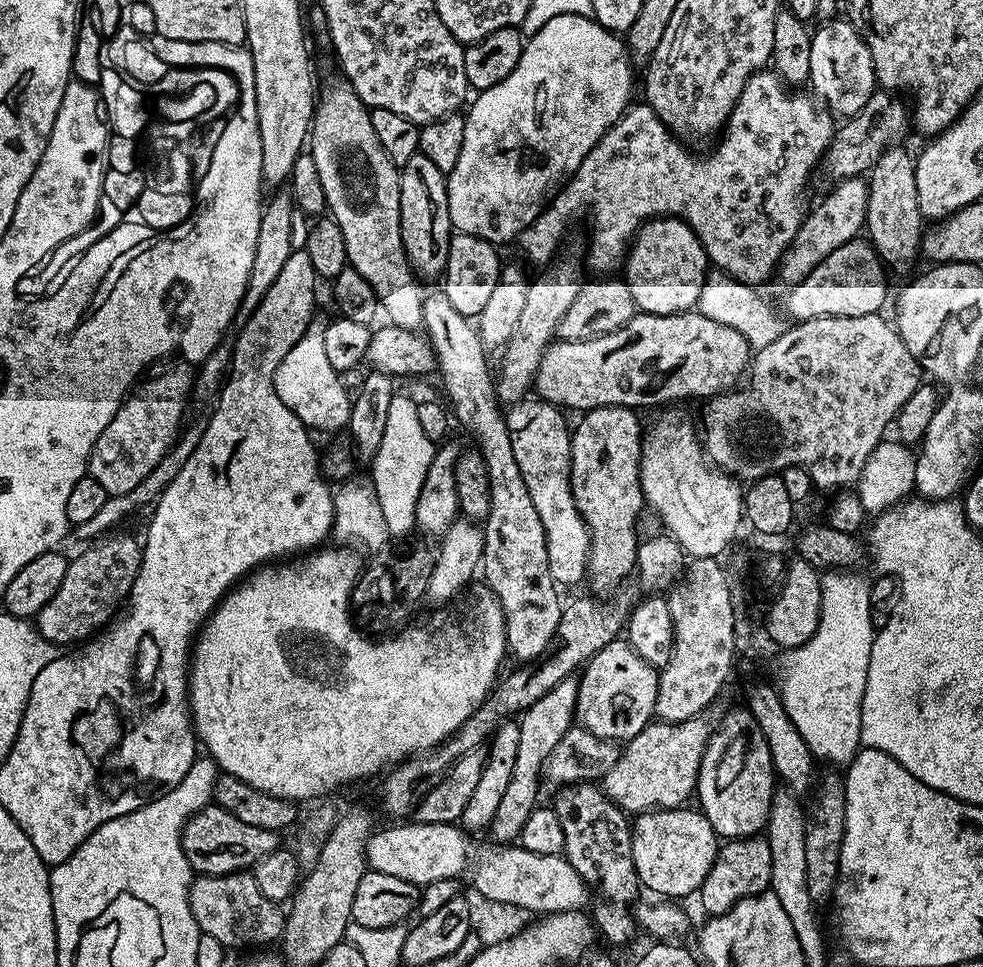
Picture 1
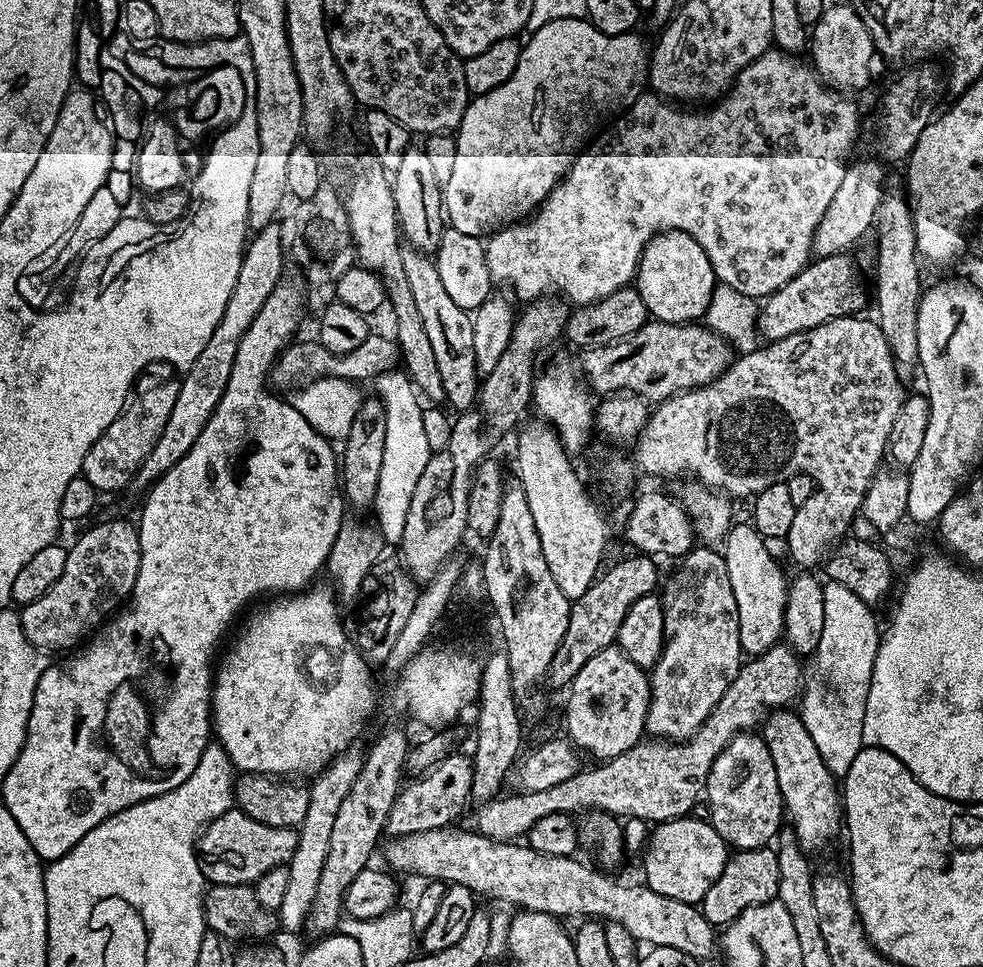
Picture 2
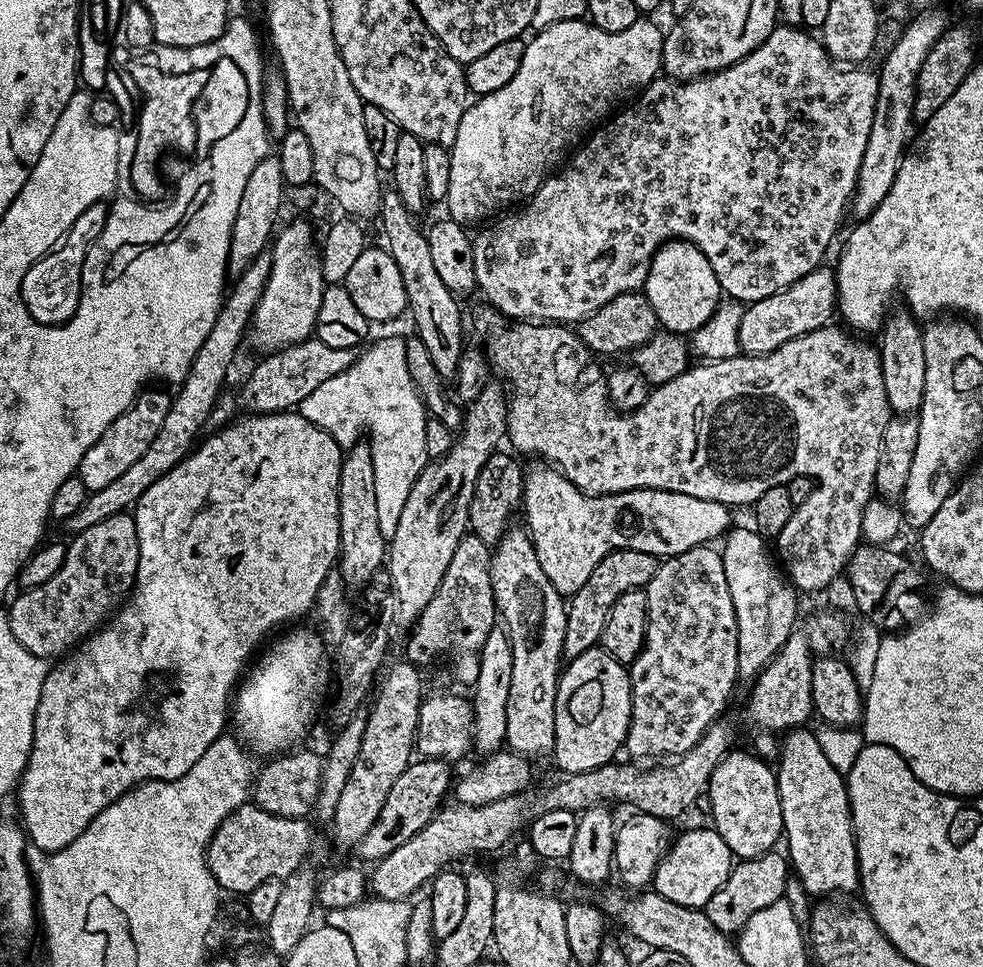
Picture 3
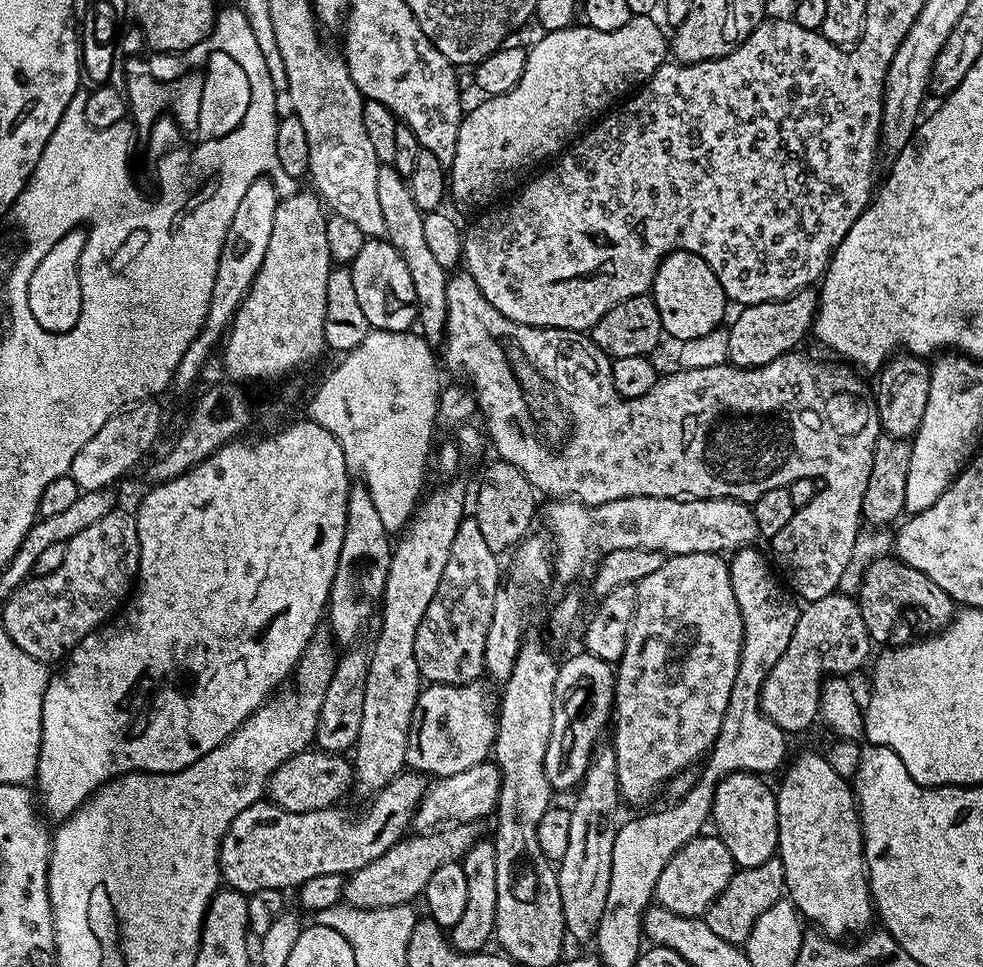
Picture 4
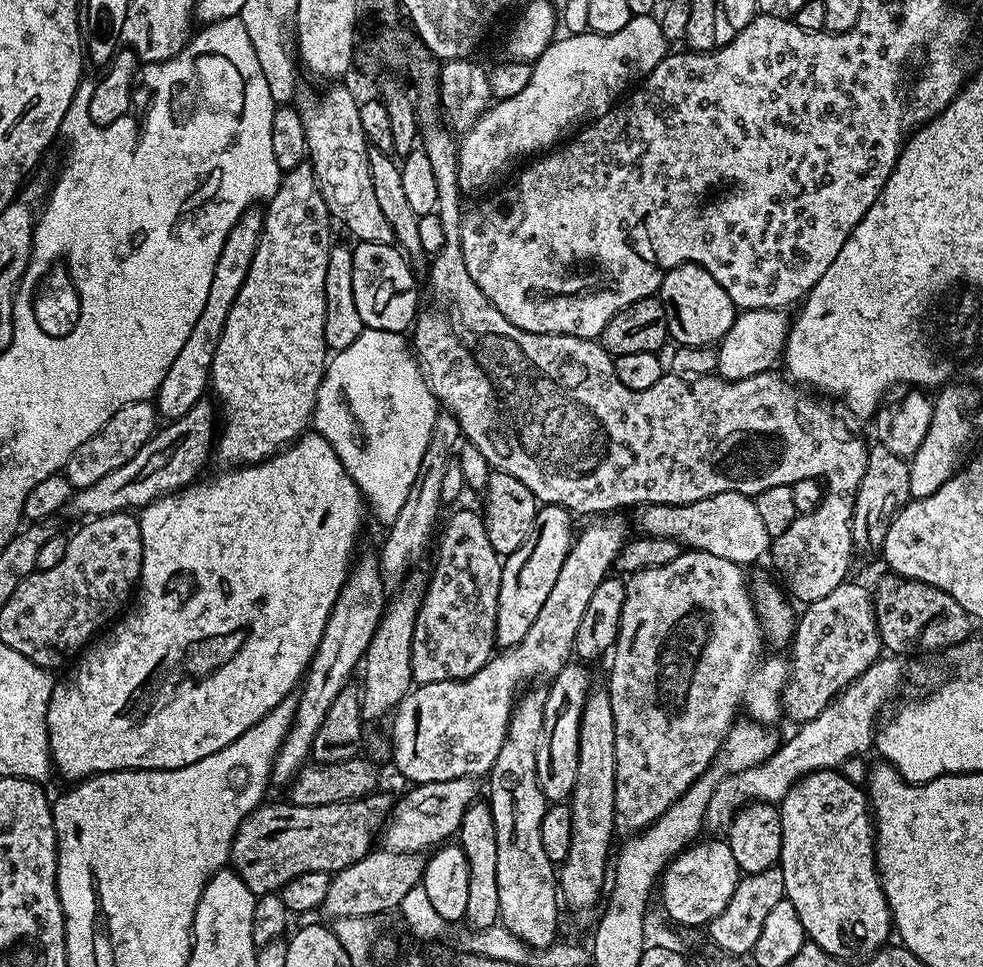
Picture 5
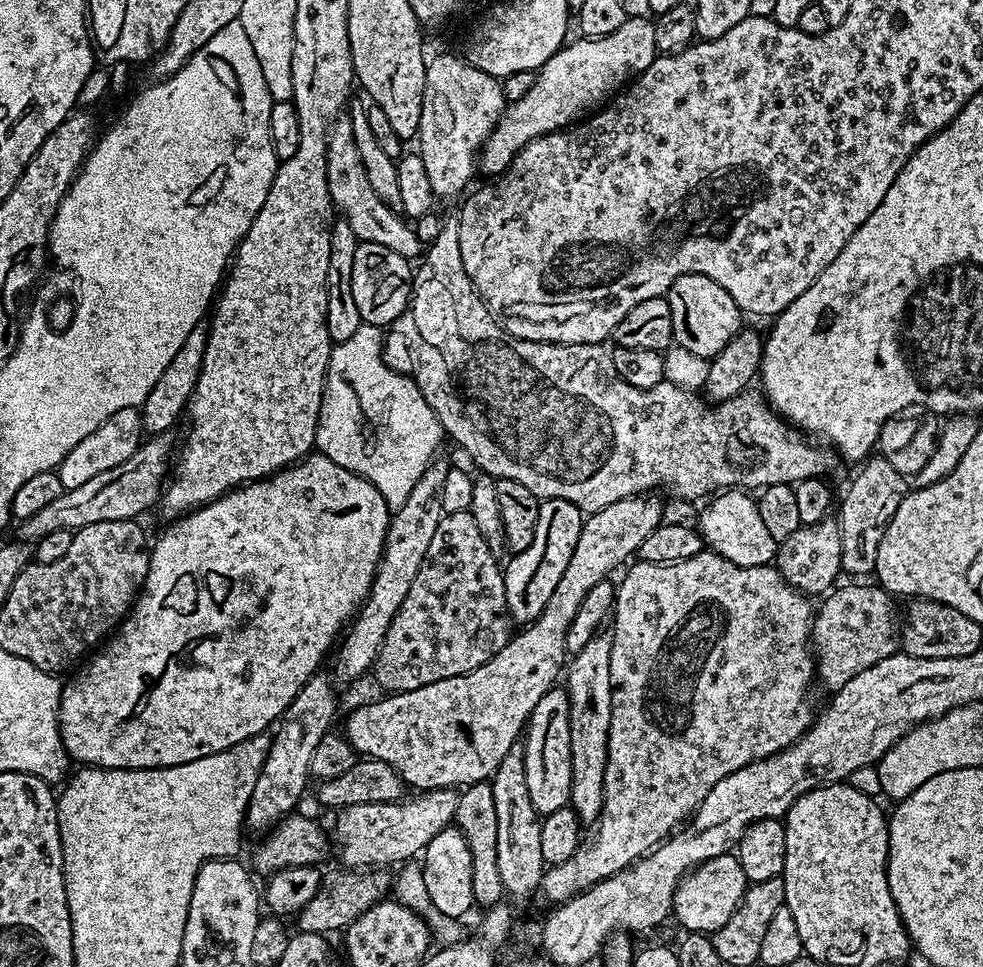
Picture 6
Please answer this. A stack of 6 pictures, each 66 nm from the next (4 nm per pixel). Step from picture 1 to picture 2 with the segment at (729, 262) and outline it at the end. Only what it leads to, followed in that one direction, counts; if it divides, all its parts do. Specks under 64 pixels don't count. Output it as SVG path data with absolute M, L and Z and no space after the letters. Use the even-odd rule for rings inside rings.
M781 50L764 52L737 74L731 88L711 106L705 107L708 108L705 112L683 112L680 109L683 107L665 100L663 96L641 94L633 104L627 105L626 111L615 121L617 124L613 128L605 127L581 151L572 169L558 181L554 190L550 190L550 194L531 216L509 224L487 237L484 250L493 285L505 284L513 288L517 296L515 299L520 299L520 302L536 302L555 294L572 306L593 304L595 300L601 300L619 288L627 288L635 281L642 250L659 232L685 232L694 238L694 242L698 242L698 246L702 246L702 250L706 250L706 258L710 258L710 266L717 281L738 290L738 294L767 298L786 286L790 278L797 276L810 263L814 230L818 230L818 222L822 222L826 206L834 202L834 193L842 182L846 161L849 159L848 151L860 132L860 112L855 102L848 97L851 95L825 84L811 63L803 64L799 59L799 55Z

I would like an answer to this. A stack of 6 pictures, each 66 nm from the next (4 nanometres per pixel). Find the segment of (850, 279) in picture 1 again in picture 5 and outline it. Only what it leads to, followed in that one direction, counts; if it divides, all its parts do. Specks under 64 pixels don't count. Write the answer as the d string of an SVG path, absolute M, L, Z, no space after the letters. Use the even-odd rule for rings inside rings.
M750 308L741 311L730 330L726 330L724 337L718 341L715 375L722 380L741 380L754 374L773 371L788 341L788 314L778 308Z

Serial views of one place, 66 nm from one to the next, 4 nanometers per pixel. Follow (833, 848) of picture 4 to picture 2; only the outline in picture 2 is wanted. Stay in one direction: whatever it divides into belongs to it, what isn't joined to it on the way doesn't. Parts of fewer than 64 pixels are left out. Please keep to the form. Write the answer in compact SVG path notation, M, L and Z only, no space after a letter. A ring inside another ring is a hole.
M773 710L762 721L762 735L770 759L774 761L774 774L778 774L778 790L784 799L784 810L790 831L796 836L800 849L813 854L842 832L842 792L837 777L822 762L818 746L814 746L810 733L799 714L792 710Z

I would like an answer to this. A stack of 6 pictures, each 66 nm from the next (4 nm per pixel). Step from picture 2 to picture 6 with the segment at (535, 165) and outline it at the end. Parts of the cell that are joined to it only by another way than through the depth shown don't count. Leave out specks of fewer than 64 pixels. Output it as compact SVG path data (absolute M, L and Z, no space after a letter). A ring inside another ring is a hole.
M625 18L614 34L576 38L576 41L573 39L565 43L536 72L534 86L530 86L522 98L511 101L505 107L504 115L478 153L479 171L491 174L504 172L512 165L513 158L534 138L583 121L605 101L615 97L629 81L645 72L656 60L655 29L651 19Z

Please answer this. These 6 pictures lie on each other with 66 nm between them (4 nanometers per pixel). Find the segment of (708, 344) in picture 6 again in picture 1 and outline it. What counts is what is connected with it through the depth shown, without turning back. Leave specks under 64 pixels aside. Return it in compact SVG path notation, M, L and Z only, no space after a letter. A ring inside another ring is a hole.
M666 216L649 219L636 233L622 264L622 276L639 311L674 314L695 309L709 268L709 258L692 227Z

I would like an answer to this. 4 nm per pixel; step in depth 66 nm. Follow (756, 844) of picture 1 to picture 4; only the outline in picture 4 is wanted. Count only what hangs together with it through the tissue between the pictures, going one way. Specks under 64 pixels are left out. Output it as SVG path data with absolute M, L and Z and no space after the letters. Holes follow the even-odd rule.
M778 858L762 862L762 866L750 866L749 868L736 868L732 873L730 882L722 894L712 905L704 911L702 919L718 938L730 942L733 946L747 945L750 934L754 930L754 922L766 914L774 906L774 902L785 899L786 870Z

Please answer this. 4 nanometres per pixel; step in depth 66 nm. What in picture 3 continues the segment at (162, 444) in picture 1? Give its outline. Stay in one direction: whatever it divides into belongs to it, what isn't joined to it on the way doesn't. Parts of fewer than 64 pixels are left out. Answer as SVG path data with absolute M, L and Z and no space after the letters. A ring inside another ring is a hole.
M141 391L132 401L128 411L122 413L104 431L102 438L98 438L98 442L94 442L94 446L90 446L90 450L86 450L78 474L89 492L97 492L102 490L102 486L110 486L110 482L114 482L114 478L120 477L128 467L134 466L134 462L138 462L138 458L142 458L142 454L146 454L146 446L150 446L150 442L154 442L158 430L162 430L166 410L170 410L172 405L172 396L169 393L148 391Z

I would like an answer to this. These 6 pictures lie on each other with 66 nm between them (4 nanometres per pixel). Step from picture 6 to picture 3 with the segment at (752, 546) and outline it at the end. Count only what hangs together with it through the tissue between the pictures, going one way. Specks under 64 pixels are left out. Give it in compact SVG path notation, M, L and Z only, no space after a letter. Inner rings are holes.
M540 466L544 468L536 468L525 475L524 480L524 498L522 501L522 512L525 512L527 520L524 521L529 533L532 537L532 545L535 546L535 553L538 554L538 562L541 563L542 570L546 573L546 578L549 578L551 585L554 586L561 596L570 598L573 594L586 584L586 581L594 572L594 567L598 566L598 562L612 552L614 549L632 549L639 550L646 554L654 554L657 559L665 560L669 556L677 556L680 553L685 553L686 550L694 549L699 546L707 545L712 542L712 539L723 537L727 530L731 527L730 514L731 509L716 501L706 501L700 498L694 498L692 495L678 494L676 491L654 490L653 488L639 488L638 490L612 492L606 495L591 496L584 493L564 475L551 466Z

